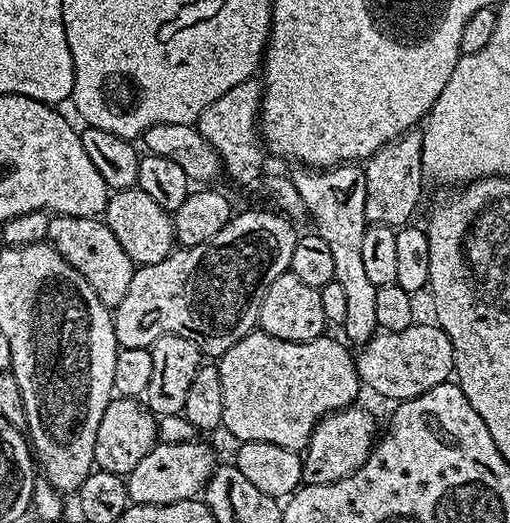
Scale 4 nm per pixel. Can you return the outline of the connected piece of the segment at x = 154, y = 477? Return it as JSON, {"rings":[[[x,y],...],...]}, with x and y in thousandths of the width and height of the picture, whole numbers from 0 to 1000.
{"rings":[[[392,839],[347,851],[310,847],[247,906],[251,954],[263,966],[331,966],[343,958],[375,958],[416,914],[427,876]]]}

